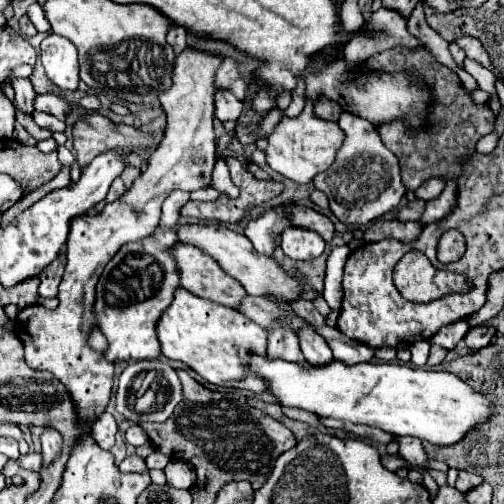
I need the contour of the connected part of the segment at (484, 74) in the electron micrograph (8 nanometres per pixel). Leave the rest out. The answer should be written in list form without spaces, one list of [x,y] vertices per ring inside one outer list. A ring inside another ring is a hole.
[[[472,59],[464,61],[464,69],[478,81],[478,87],[482,91],[486,91],[488,95],[496,95],[496,87],[494,87],[496,85],[496,77],[488,69],[484,69],[480,63],[476,63]]]

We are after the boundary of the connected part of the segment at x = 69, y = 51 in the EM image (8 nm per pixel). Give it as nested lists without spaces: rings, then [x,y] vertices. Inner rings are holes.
[[[50,33],[40,45],[42,49],[42,65],[52,83],[60,89],[78,89],[80,83],[80,67],[78,49],[66,37]]]

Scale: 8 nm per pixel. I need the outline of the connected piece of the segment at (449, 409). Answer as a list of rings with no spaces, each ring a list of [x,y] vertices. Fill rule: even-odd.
[[[308,321],[298,329],[298,339],[310,365],[294,365],[294,361],[278,357],[270,359],[270,355],[250,355],[250,371],[266,381],[268,393],[272,393],[282,407],[304,409],[318,417],[362,423],[394,435],[412,435],[436,445],[452,445],[460,441],[492,413],[490,401],[454,373],[424,371],[402,363],[370,361],[346,365],[338,359],[332,361],[326,339],[318,335]],[[328,361],[330,365],[324,365]]]

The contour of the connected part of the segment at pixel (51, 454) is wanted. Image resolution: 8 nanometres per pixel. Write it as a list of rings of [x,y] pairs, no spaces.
[[[46,427],[46,433],[42,433],[42,469],[44,465],[52,465],[62,455],[62,445],[64,437],[56,429]]]

